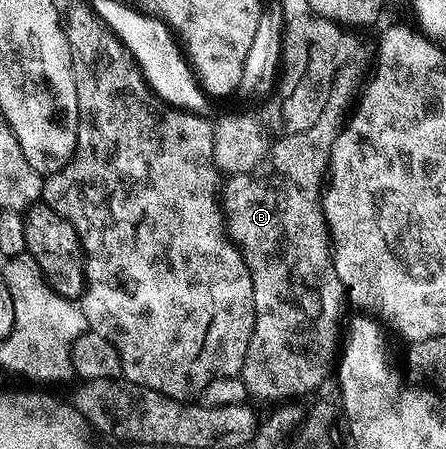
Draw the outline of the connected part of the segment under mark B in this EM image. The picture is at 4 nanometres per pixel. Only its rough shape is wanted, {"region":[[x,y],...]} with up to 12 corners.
{"region":[[365,71],[223,187],[253,275],[250,396],[309,395],[347,292],[323,188]]}

